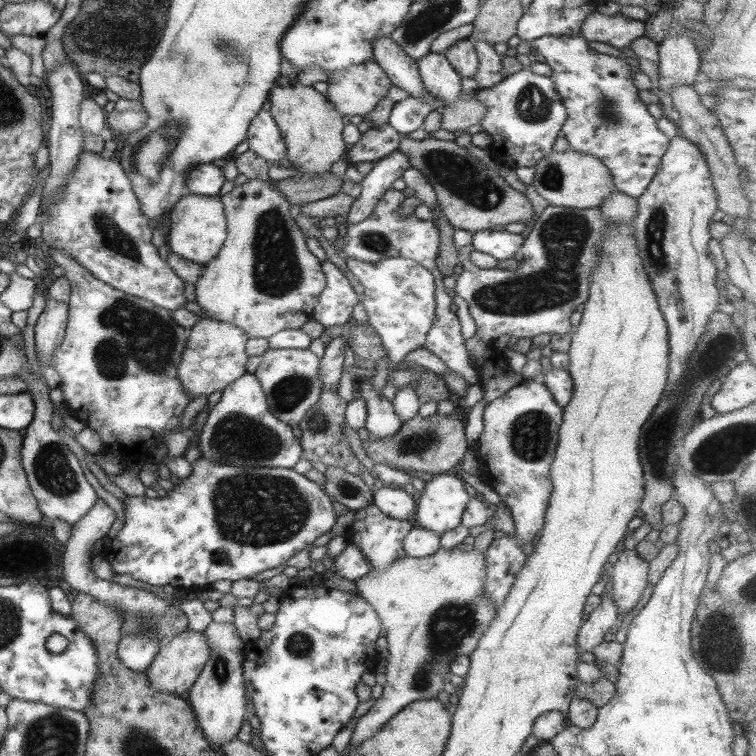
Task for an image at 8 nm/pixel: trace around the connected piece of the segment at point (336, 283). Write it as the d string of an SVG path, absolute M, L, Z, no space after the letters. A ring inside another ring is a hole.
M328 259L320 265L325 275L325 288L313 308L313 319L324 328L342 326L351 318L353 307L358 303L357 294L336 265Z

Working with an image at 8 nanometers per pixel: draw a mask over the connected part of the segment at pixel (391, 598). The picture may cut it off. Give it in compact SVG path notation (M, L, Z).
M440 546L439 549L431 555L427 555L423 558L403 557L387 565L383 571L369 571L363 575L361 579L354 581L357 586L357 594L369 603L369 606L376 612L377 618L379 618L380 628L386 630L385 638L387 641L388 657L384 660L386 683L382 686L382 694L379 698L375 699L374 704L367 712L356 720L346 750L351 750L351 747L355 747L355 745L359 745L363 740L369 739L369 737L377 733L394 714L397 714L404 706L410 704L410 702L415 702L415 700L423 698L425 698L425 700L431 700L431 698L437 696L437 692L443 690L443 680L447 678L449 664L451 664L457 656L468 656L471 652L474 652L478 640L488 629L491 619L495 616L496 612L495 609L493 609L493 603L487 599L487 595L485 595L484 592L485 580L485 559L483 559L483 553L475 551L471 546L461 548L453 547L451 549L443 549L443 547Z

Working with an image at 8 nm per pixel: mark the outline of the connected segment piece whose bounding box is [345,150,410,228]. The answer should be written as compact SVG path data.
M397 150L389 153L383 159L374 161L373 167L361 180L360 193L353 199L349 212L346 214L346 228L367 218L381 195L392 188L391 183L397 178L401 178L403 170L407 170L409 167L407 157Z

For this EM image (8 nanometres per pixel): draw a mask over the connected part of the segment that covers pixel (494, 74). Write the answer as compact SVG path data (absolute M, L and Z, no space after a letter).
M483 40L473 41L473 49L478 58L477 71L473 80L479 89L484 89L501 82L501 56L493 51L493 46Z

